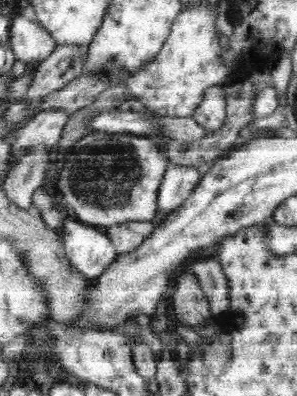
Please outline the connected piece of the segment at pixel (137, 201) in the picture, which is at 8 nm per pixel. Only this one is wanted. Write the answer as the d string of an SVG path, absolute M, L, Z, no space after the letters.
M79 152L79 154L67 154L64 160L62 169L60 171L60 175L57 178L56 187L59 192L63 195L63 200L65 200L65 205L68 208L71 208L73 212L75 212L75 216L77 216L77 220L79 222L91 225L93 227L98 227L100 229L104 229L106 227L110 227L113 225L120 225L121 223L126 223L129 221L152 221L156 222L157 219L160 218L158 213L158 186L161 184L163 175L166 173L166 170L169 168L170 164L167 160L165 154L161 154L161 152L135 152L135 156L129 156L129 152L105 152L105 154L87 154L87 152Z

